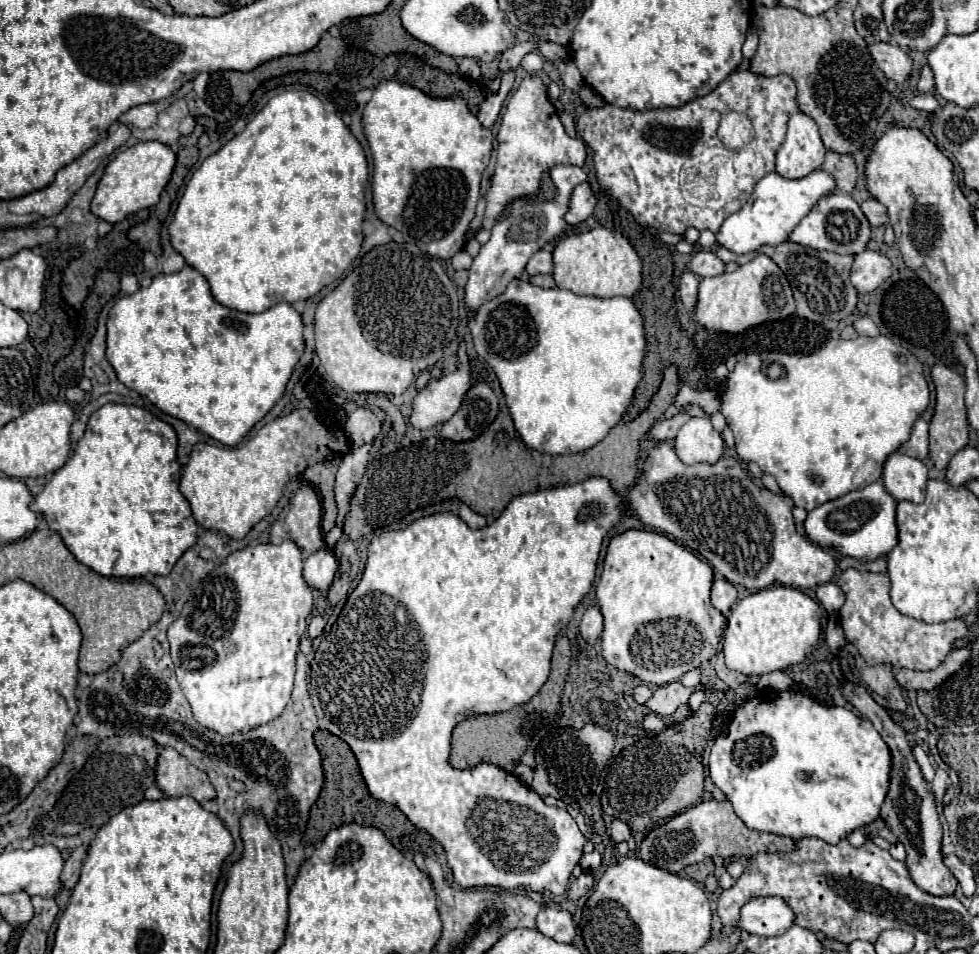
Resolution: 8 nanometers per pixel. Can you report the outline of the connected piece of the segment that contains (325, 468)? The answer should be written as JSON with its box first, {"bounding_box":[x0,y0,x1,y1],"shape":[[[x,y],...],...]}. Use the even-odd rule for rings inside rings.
{"bounding_box":[304,457,340,533],"shape":[[[340,457],[332,459],[332,461],[324,461],[318,463],[314,467],[308,467],[304,471],[304,479],[308,483],[312,483],[322,499],[322,531],[328,533],[334,527],[334,519],[336,519],[336,505],[334,505],[334,475],[338,471],[338,463]]]}

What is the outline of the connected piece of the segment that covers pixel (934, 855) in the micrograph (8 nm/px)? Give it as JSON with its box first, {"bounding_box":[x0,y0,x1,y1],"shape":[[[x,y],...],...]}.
{"bounding_box":[842,685,958,895],"shape":[[[844,685],[842,691],[844,691],[844,697],[868,721],[872,721],[872,725],[878,729],[878,733],[882,735],[882,739],[888,743],[888,747],[892,751],[892,757],[894,757],[892,767],[894,769],[892,769],[892,779],[890,779],[890,791],[888,791],[886,801],[882,805],[880,817],[888,823],[888,827],[898,837],[898,841],[904,843],[904,847],[908,851],[906,867],[908,867],[914,883],[930,895],[954,895],[958,881],[950,873],[950,869],[946,869],[946,865],[942,863],[942,853],[940,853],[942,825],[938,821],[934,797],[928,789],[928,783],[922,777],[922,771],[918,769],[918,763],[912,755],[912,749],[908,747],[906,731],[900,725],[896,725],[888,713],[878,713],[878,711],[884,711],[884,707],[878,707],[878,703],[868,695],[868,691],[862,685]]]}

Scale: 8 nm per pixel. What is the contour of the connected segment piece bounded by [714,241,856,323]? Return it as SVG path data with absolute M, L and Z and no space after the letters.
M786 241L782 245L774 245L774 247L764 245L758 251L752 251L752 253L746 253L746 255L736 255L736 253L728 251L726 247L716 247L714 249L714 253L724 263L736 261L738 265L744 265L744 263L752 261L760 251L764 255L768 255L784 271L784 275L788 277L790 287L794 291L796 315L798 317L810 319L814 323L824 323L828 319L840 321L840 319L848 317L854 311L854 307L856 307L856 291L854 291L854 287L852 287L852 283L848 279L848 273L850 273L852 261L854 261L852 255L838 255L838 253L830 253L830 251L818 251L818 249L810 249L810 247L792 243L792 241Z

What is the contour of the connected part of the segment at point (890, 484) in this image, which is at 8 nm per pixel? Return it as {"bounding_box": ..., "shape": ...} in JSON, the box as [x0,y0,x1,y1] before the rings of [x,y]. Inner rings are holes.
{"bounding_box":[882,451,928,503],"shape":[[[896,451],[884,463],[882,479],[886,491],[896,501],[906,499],[912,503],[922,503],[926,493],[926,483],[928,483],[928,467],[920,459]]]}

